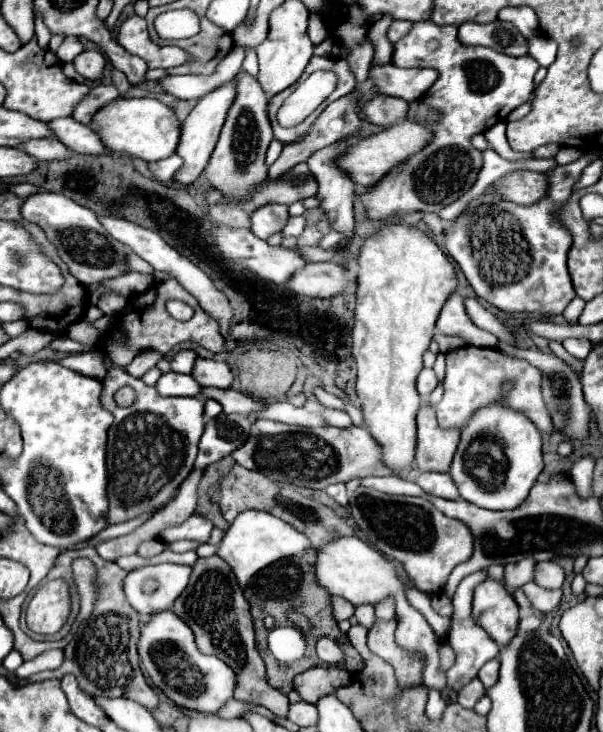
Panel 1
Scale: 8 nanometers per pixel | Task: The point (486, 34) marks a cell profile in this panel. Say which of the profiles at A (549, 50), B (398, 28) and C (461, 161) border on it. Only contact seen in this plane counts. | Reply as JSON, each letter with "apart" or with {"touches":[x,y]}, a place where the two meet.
{"A":{"touches":[527,46]},"B":"apart","C":{"touches":[487,47]}}

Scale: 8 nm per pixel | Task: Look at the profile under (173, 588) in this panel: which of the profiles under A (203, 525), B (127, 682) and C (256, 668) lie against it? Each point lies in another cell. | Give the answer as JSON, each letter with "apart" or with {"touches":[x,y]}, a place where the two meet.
{"A":"apart","B":{"touches":[132,606]},"C":{"touches":[184,588]}}

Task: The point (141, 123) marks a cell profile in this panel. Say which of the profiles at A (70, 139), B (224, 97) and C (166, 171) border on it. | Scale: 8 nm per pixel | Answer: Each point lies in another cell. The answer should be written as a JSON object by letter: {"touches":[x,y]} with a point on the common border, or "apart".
{"A":{"touches":[99,138]},"B":{"touches":[178,138]},"C":{"touches":[161,159]}}

